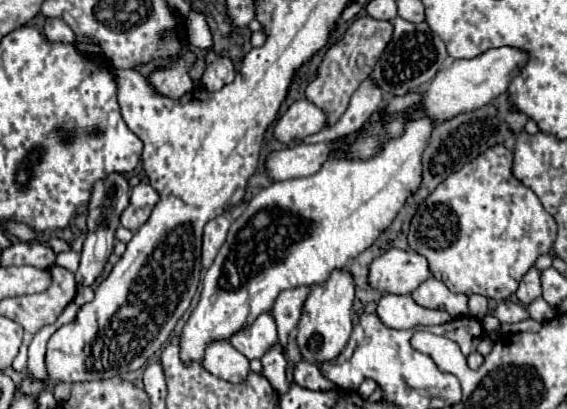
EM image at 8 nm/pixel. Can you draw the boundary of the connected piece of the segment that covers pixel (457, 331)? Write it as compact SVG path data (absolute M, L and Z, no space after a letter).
M459 317L459 319L453 319L445 325L439 325L439 327L431 327L431 333L437 333L437 335L445 335L447 339L453 339L463 355L469 355L477 349L479 341L483 339L483 327L481 327L481 321L477 321L475 317Z

